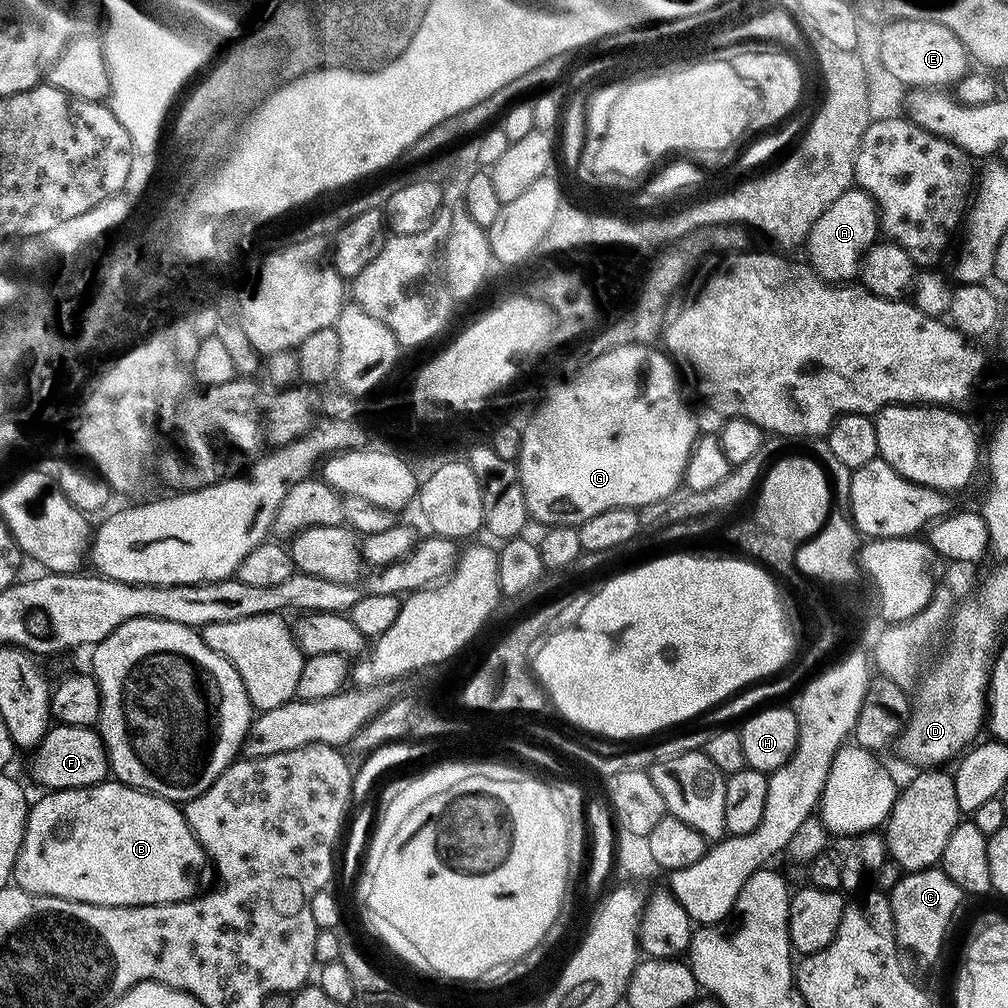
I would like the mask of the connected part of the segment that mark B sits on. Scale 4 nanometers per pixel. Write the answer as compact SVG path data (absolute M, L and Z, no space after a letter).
M115 782L48 795L52 796L34 801L29 808L27 805L23 813L11 887L35 896L77 900L92 908L182 908L209 901L216 894L216 867L186 830L183 815L173 805L139 796Z

